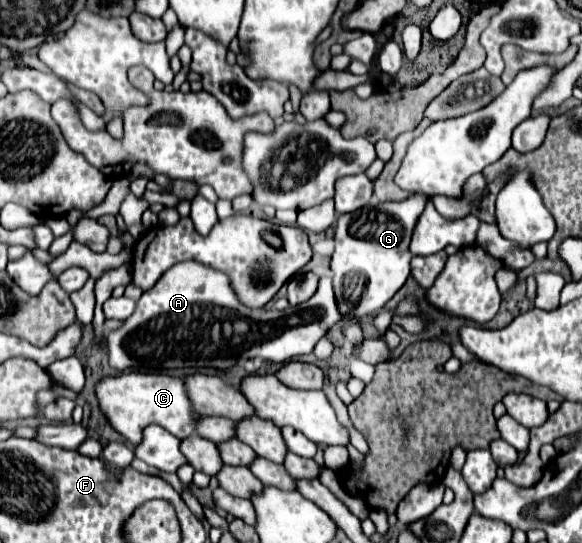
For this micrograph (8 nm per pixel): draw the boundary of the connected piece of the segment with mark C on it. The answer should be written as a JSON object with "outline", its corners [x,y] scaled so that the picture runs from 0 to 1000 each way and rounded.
{"outline":[[[222,685],[201,696],[180,696],[163,711],[170,748],[184,762],[191,785],[211,799],[225,818],[246,814],[246,788],[256,781],[273,781],[290,792],[308,810],[325,807],[338,788],[338,762],[321,729],[318,703],[311,696],[294,696],[284,689],[242,689]]]}

